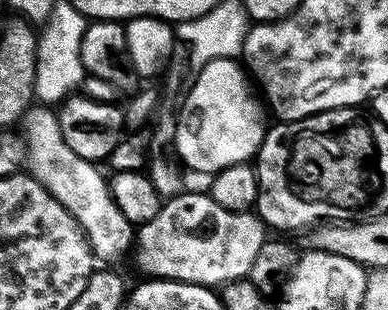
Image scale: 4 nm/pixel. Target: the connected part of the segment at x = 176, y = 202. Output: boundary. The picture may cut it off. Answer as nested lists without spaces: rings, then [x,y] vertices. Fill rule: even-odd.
[[[182,191],[168,198],[160,211],[147,223],[143,223],[135,233],[135,253],[137,249],[137,265],[153,279],[167,281],[186,281],[192,285],[220,287],[228,281],[240,281],[248,278],[251,263],[255,263],[255,255],[267,240],[267,226],[256,212],[236,213],[227,211],[227,207],[219,207],[208,192],[189,193]]]

